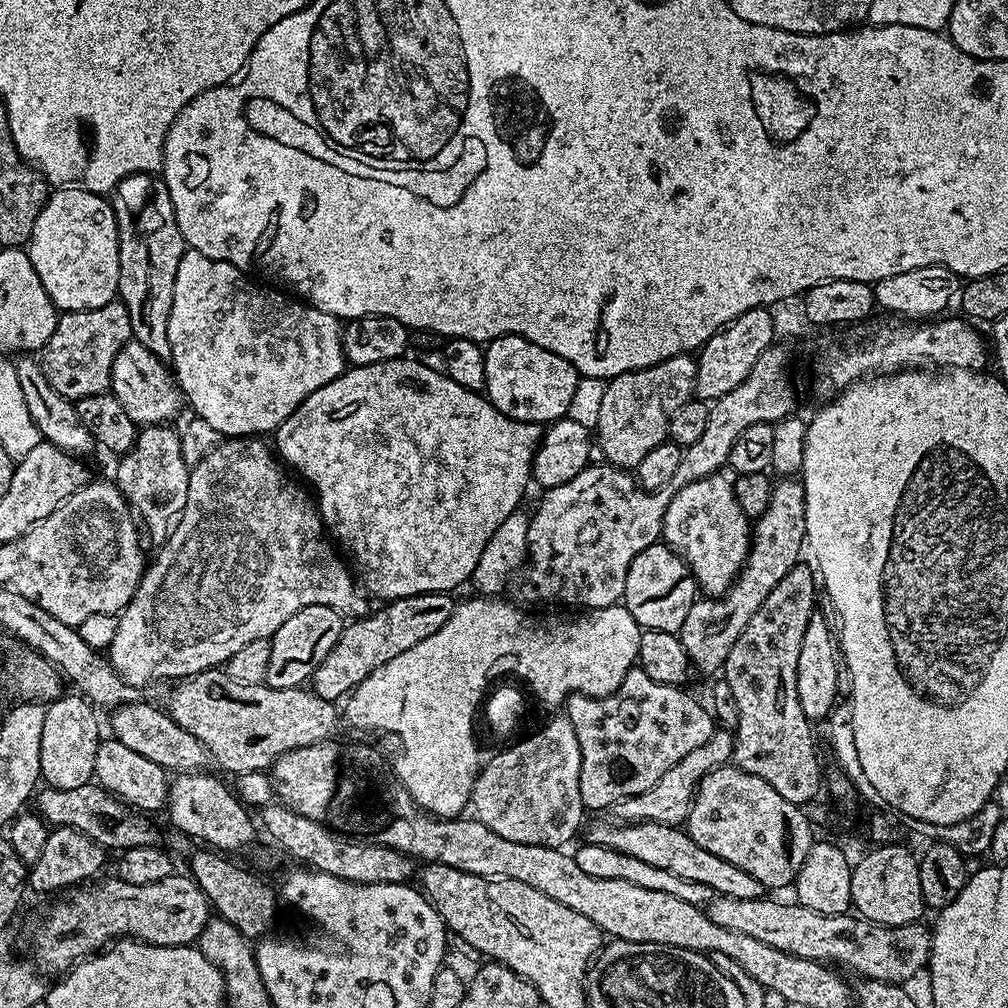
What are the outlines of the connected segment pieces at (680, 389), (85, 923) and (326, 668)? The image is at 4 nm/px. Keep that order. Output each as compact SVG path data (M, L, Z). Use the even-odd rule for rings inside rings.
M685 354L666 358L654 366L635 368L626 374L613 376L606 383L606 394L602 397L602 407L598 413L598 422L594 429L598 448L604 451L603 459L615 464L617 468L634 470L642 462L642 458L660 443L668 440L668 423L674 418L674 410L686 401L693 399L696 391L696 356Z
M173 874L146 886L111 879L69 891L65 900L45 914L32 936L31 959L41 973L59 977L77 962L109 947L113 938L131 938L154 946L192 946L199 941L210 919L210 905L191 875Z
M447 592L407 596L385 603L377 612L375 609L367 616L345 623L334 650L330 650L330 654L326 654L326 658L322 658L314 670L310 681L311 691L333 702L339 701L339 696L347 697L366 677L374 674L378 666L386 666L390 658L398 658L398 654L410 650L410 646L418 646L418 642L422 642L422 638L430 638L434 630L442 630L457 606L457 601L452 599Z

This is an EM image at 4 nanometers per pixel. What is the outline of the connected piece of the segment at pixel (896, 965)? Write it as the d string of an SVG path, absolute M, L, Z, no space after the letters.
M716 896L708 901L706 911L710 922L726 926L726 930L750 934L750 938L758 938L758 942L774 946L774 950L800 956L803 960L841 964L836 966L849 968L850 971L857 972L857 977L865 980L881 980L887 984L904 986L909 983L907 980L914 979L928 967L932 953L932 934L927 927L923 928L923 923L885 928L882 924L870 924L856 914L818 914L795 902L783 904L780 900L768 899Z

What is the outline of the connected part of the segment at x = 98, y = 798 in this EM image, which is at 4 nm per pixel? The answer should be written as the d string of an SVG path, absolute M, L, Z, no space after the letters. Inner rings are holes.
M95 782L77 786L74 790L45 787L43 791L35 797L34 808L49 826L78 830L101 844L105 850L123 850L161 843L159 834L152 829L152 824L148 821L151 819L145 813L125 804Z

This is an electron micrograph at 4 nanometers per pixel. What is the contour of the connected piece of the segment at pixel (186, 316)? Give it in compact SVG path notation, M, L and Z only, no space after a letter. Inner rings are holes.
M185 250L182 254L182 258L178 262L178 274L174 274L174 302L170 306L170 350L172 351L172 359L170 361L170 367L175 375L176 384L180 388L180 393L183 394L187 407L193 408L195 415L206 422L214 426L214 429L220 432L221 437L224 438L260 438L268 432L268 434L275 433L276 429L280 427L282 422L286 422L286 418L290 418L290 414L294 414L294 410L298 410L298 406L306 398L310 398L310 394L314 394L314 390L322 390L322 386L326 386L330 382L334 382L334 378L338 378L346 370L346 357L344 355L344 333L342 331L342 324L337 317L326 314L322 310L313 308L311 304L305 304L303 300L299 298L293 298L287 291L284 290L272 290L276 292L267 292L263 288L263 283L257 282L249 273L241 272L239 268L236 268L230 262L222 262L221 260L215 260L214 258L206 258L206 254L201 252L193 252L191 250Z

